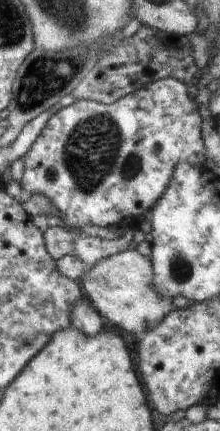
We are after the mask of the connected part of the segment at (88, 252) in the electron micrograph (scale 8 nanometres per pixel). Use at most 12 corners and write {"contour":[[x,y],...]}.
{"contour":[[49,226],[43,235],[54,260],[75,255],[92,268],[127,249],[134,226],[116,240]]}

